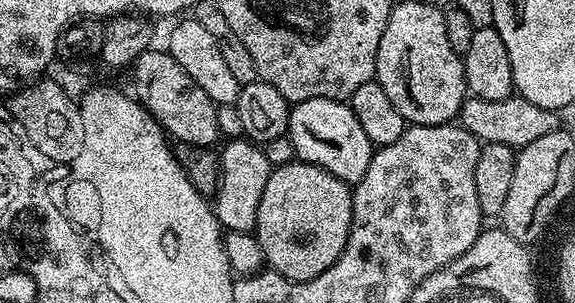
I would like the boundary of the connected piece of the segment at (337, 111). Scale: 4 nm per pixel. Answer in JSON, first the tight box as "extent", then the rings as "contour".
{"extent":[288,98,375,184],"contour":[[[327,98],[295,102],[290,108],[290,129],[288,137],[295,155],[308,164],[316,164],[340,180],[357,184],[368,172],[375,146],[370,143],[360,120],[350,111],[345,101],[337,102]]]}

